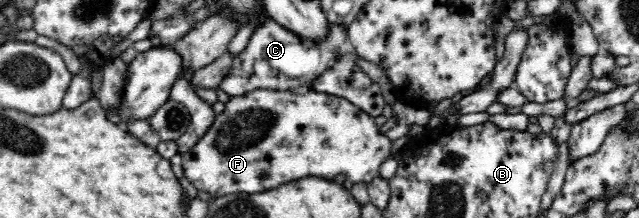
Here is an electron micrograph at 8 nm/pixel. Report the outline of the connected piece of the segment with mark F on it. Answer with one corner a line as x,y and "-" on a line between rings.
254,89
246,95
230,97
210,129
190,151
181,154
181,159
183,173
192,186
218,198
232,193
264,193
300,177
334,180
336,175
346,175
353,184
368,185
379,175
378,169
391,155
390,149
392,140
380,132
375,118
344,97
315,90
298,93

